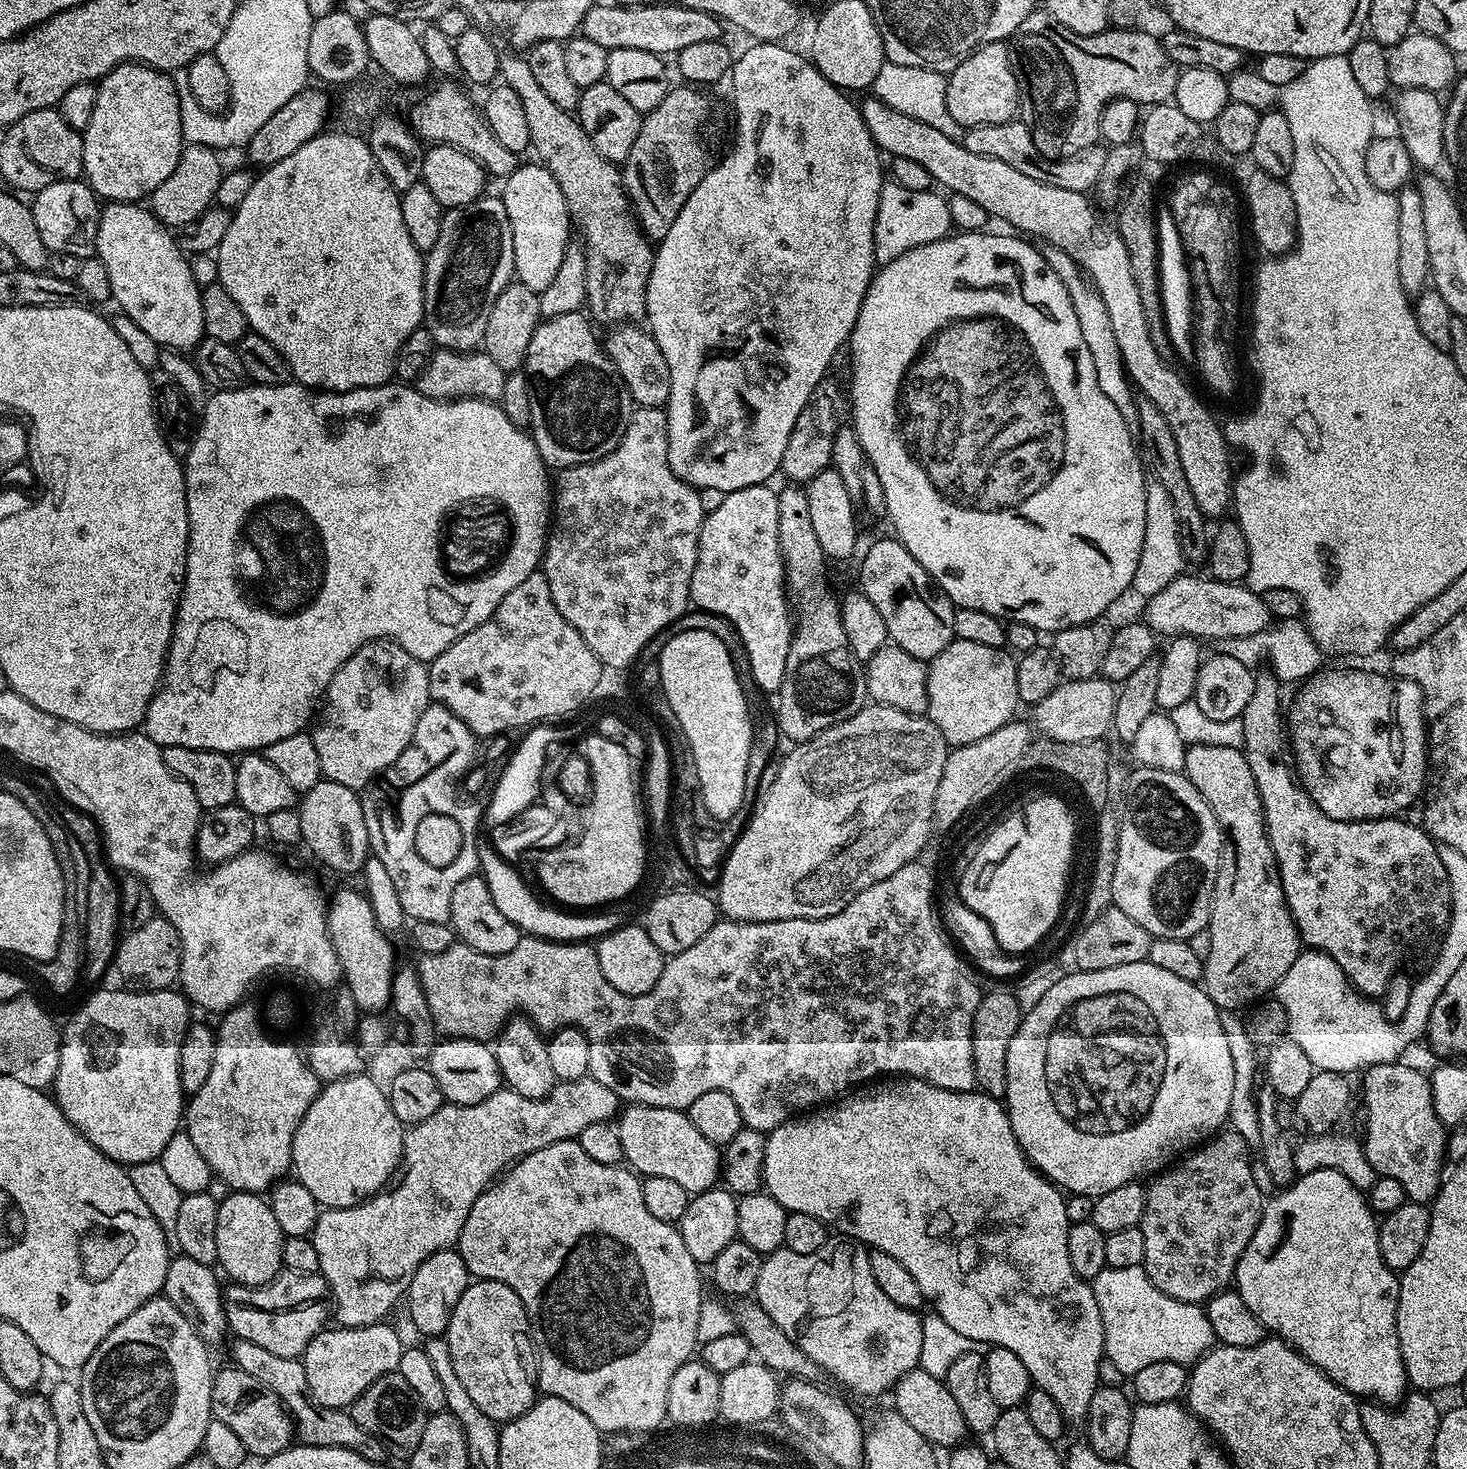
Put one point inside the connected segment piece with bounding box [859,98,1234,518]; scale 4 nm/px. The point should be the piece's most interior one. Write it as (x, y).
(1065, 218)

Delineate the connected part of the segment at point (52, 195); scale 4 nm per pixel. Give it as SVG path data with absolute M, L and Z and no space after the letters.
M80 178L59 180L35 193L33 200L36 201L31 201L30 207L34 222L49 252L74 254L74 258L81 261L96 255L96 235L102 204L88 183Z

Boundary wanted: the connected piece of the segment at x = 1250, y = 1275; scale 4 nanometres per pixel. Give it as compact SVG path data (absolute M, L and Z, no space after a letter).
M1322 1169L1297 1175L1288 1187L1279 1189L1275 1195L1267 1197L1266 1203L1261 1207L1260 1221L1254 1230L1254 1236L1250 1238L1246 1250L1242 1250L1242 1256L1238 1258L1234 1290L1240 1295L1242 1302L1246 1302L1250 1314L1254 1314L1254 1318L1258 1318L1258 1322L1262 1322L1269 1333L1275 1334L1279 1339L1292 1345L1311 1364L1321 1368L1335 1384L1342 1386L1357 1398L1367 1398L1372 1402L1392 1406L1403 1401L1409 1382L1402 1362L1402 1350L1398 1346L1398 1326L1396 1325L1400 1277L1386 1266L1382 1258L1382 1250L1378 1246L1379 1233L1378 1217L1368 1205L1367 1195L1356 1189L1354 1183L1350 1182L1344 1174L1334 1169Z

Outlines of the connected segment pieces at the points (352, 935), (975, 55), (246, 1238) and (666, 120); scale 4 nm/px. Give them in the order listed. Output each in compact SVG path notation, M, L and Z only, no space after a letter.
M340 888L336 893L331 893L328 905L328 936L336 951L340 963L342 980L348 986L350 993L354 994L359 1011L364 1014L380 1014L383 1008L389 1007L392 999L392 974L398 962L392 954L392 944L389 937L378 926L374 918L374 910L370 910L370 902L363 891L352 888Z
M990 42L972 52L961 64L947 73L946 107L954 121L964 130L987 124L1004 124L1017 119L1020 110L1020 91L1012 72L1010 48L1004 42Z
M232 1190L224 1201L218 1203L218 1268L221 1273L224 1271L229 1276L232 1284L244 1284L248 1288L268 1284L273 1275L284 1268L282 1246L285 1239L272 1206L261 1193Z
M669 87L666 98L641 119L638 138L634 138L634 147L622 165L624 191L644 235L652 242L662 241L670 234L674 218L682 214L686 198L694 194L694 186L702 182L706 171L700 131L708 120L708 100L699 87L680 87L684 88Z

